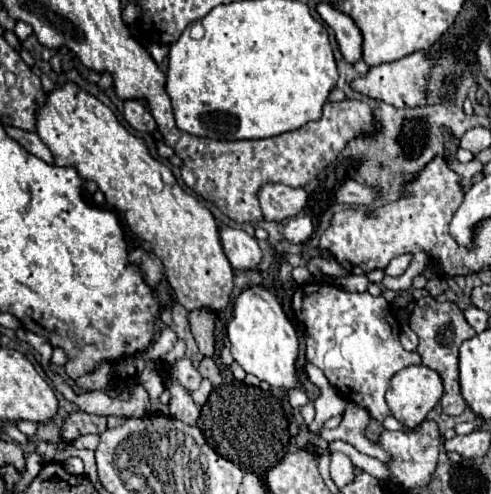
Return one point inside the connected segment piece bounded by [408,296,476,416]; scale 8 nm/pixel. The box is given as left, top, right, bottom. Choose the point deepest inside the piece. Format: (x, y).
(441, 326)

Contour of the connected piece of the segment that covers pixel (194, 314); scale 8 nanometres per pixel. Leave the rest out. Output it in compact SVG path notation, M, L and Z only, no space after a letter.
M192 310L190 312L192 334L200 348L200 356L204 356L204 358L214 358L214 352L216 352L214 320L216 320L216 316L210 310Z

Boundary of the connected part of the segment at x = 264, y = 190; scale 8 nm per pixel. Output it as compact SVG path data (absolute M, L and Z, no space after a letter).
M264 184L258 192L264 220L288 220L304 208L306 190L290 188L286 184Z

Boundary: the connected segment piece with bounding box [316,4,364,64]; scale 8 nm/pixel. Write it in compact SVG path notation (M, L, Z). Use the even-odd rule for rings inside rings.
M318 4L318 14L322 16L322 20L332 26L332 30L336 32L336 40L340 44L340 52L346 58L346 62L356 64L362 60L362 34L360 28L352 22L352 18L348 18L348 14L328 6L328 4Z

